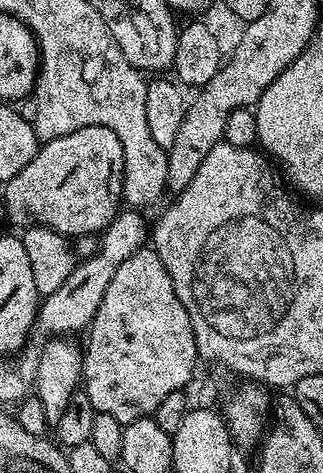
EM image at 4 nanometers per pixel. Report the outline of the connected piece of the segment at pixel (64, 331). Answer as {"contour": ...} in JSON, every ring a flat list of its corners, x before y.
{"contour":[[121,210,116,217,99,233,97,252,92,257,81,259,76,269,58,286,54,294,43,297,36,314,35,335,47,342,53,338,68,338,72,332,83,333,98,314,98,306,102,306,102,294,106,294,106,286,110,286,110,278,114,278,114,270,126,262,139,248,145,247,150,240,150,224,144,221,145,213,140,210]]}

